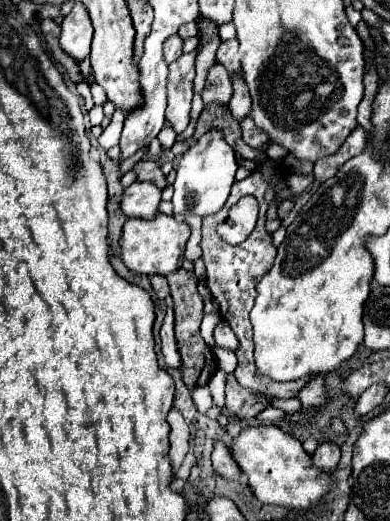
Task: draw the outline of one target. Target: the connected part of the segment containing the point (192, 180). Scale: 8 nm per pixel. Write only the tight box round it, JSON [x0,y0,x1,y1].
[173,130,237,216]

